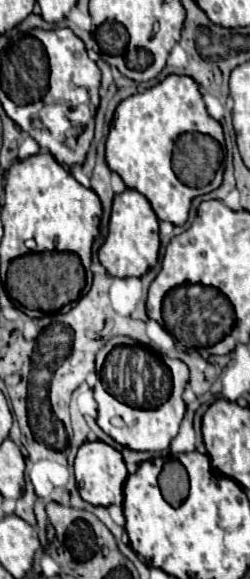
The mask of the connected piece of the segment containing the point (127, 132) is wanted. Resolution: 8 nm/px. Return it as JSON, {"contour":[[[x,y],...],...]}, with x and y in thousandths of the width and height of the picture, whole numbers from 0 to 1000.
{"contour":[[[672,128],[648,142],[592,152],[568,162],[512,166],[464,187],[456,207],[440,214],[440,231],[424,242],[424,283],[448,297],[480,301],[512,325],[552,328],[592,342],[608,363],[640,380],[728,390],[752,380],[760,349],[776,339],[828,335],[880,321],[896,285],[864,297],[852,313],[808,325],[736,321],[688,297],[688,252],[728,228],[816,228],[900,254],[888,218],[832,197],[792,145],[760,131]]]}

